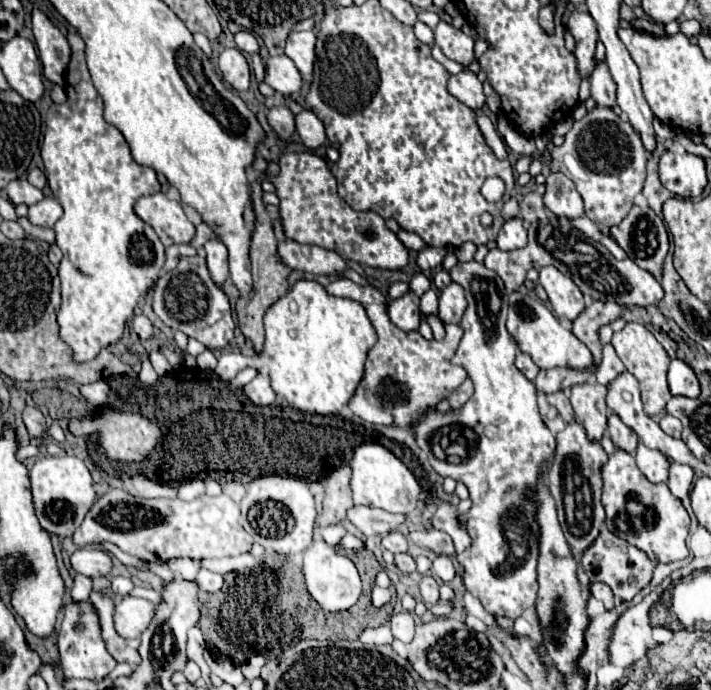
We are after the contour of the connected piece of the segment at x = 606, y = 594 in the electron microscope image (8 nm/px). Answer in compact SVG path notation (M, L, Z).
M592 582L592 584L590 584L590 590L592 590L592 596L594 596L594 598L598 598L598 600L604 602L606 610L610 610L610 608L614 606L614 594L612 594L612 590L610 590L606 584L602 584L602 582Z

